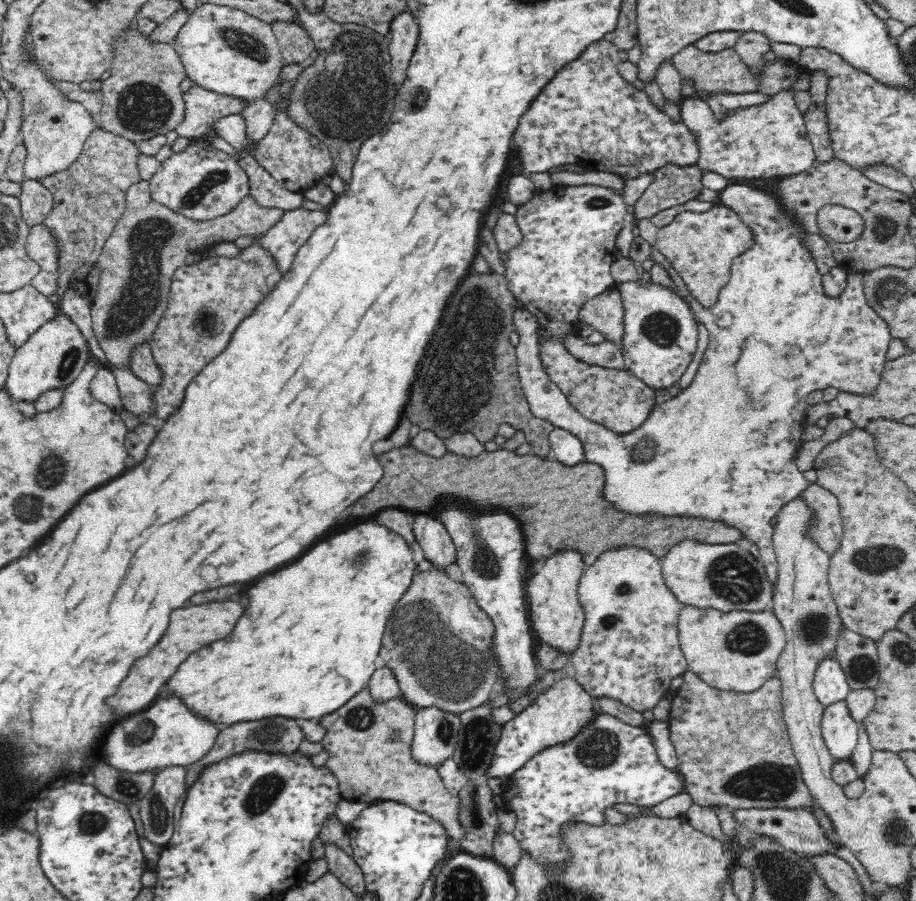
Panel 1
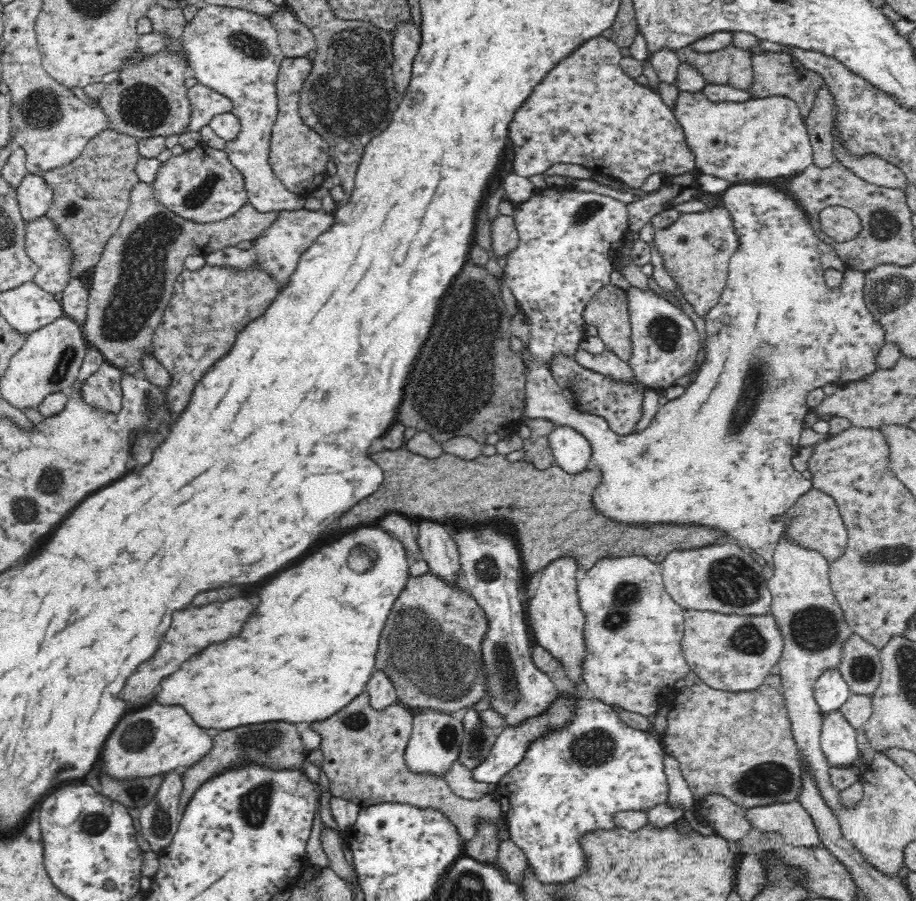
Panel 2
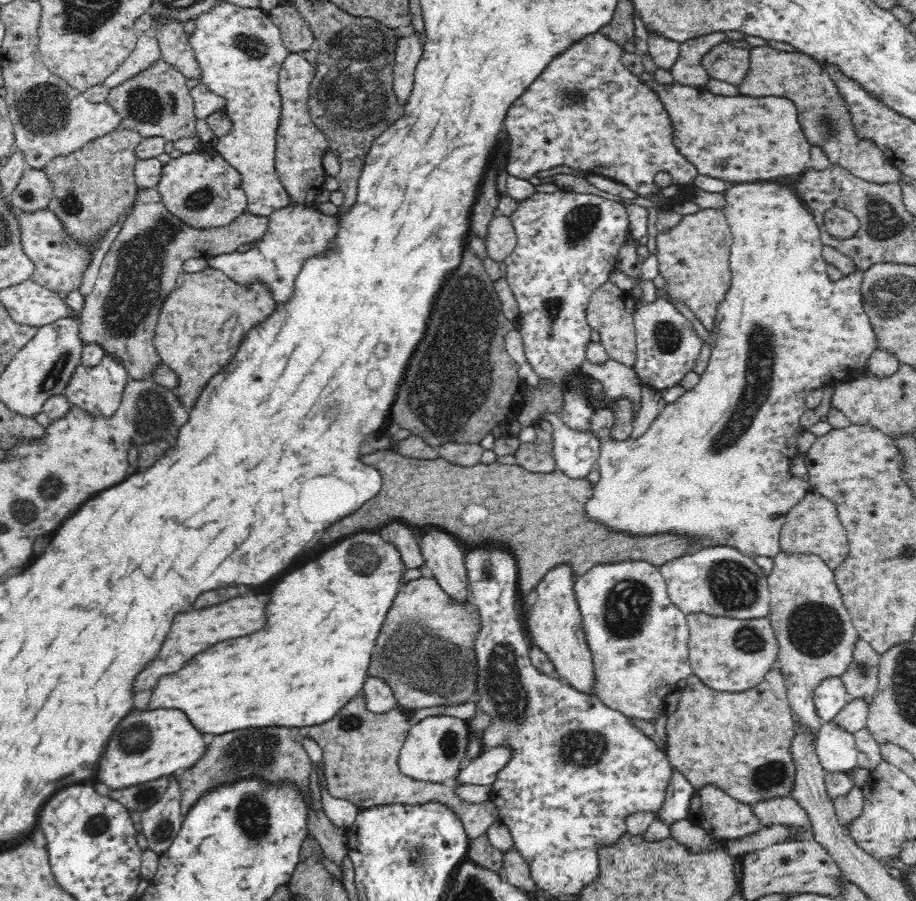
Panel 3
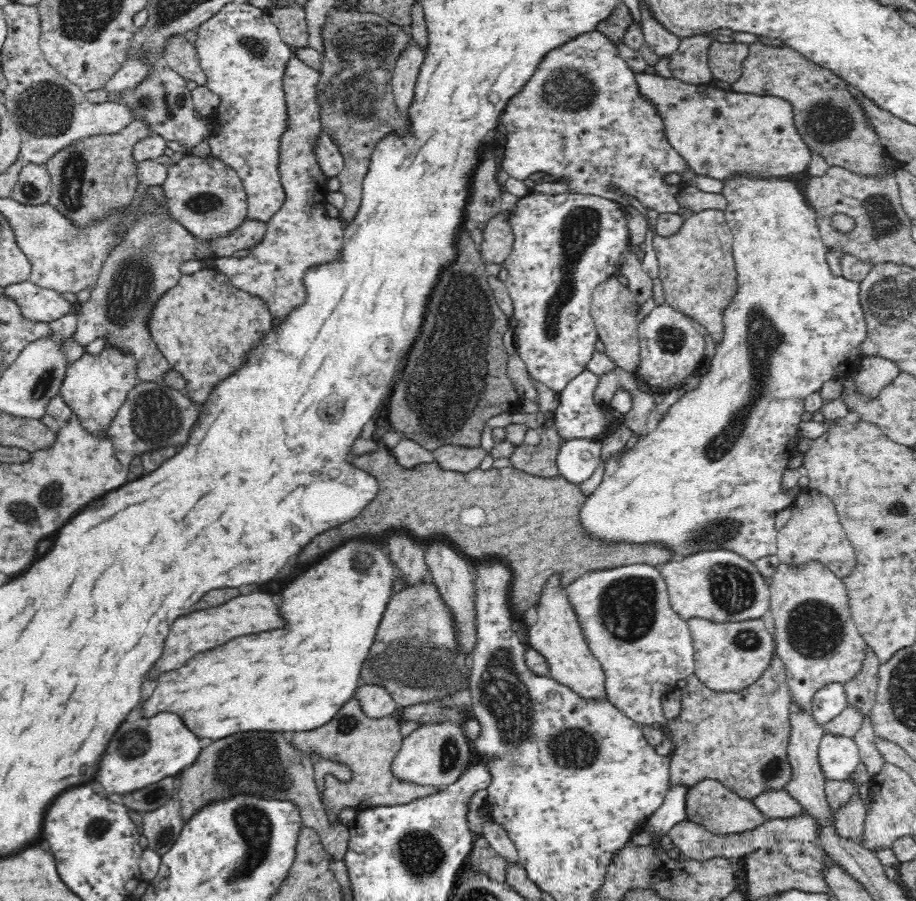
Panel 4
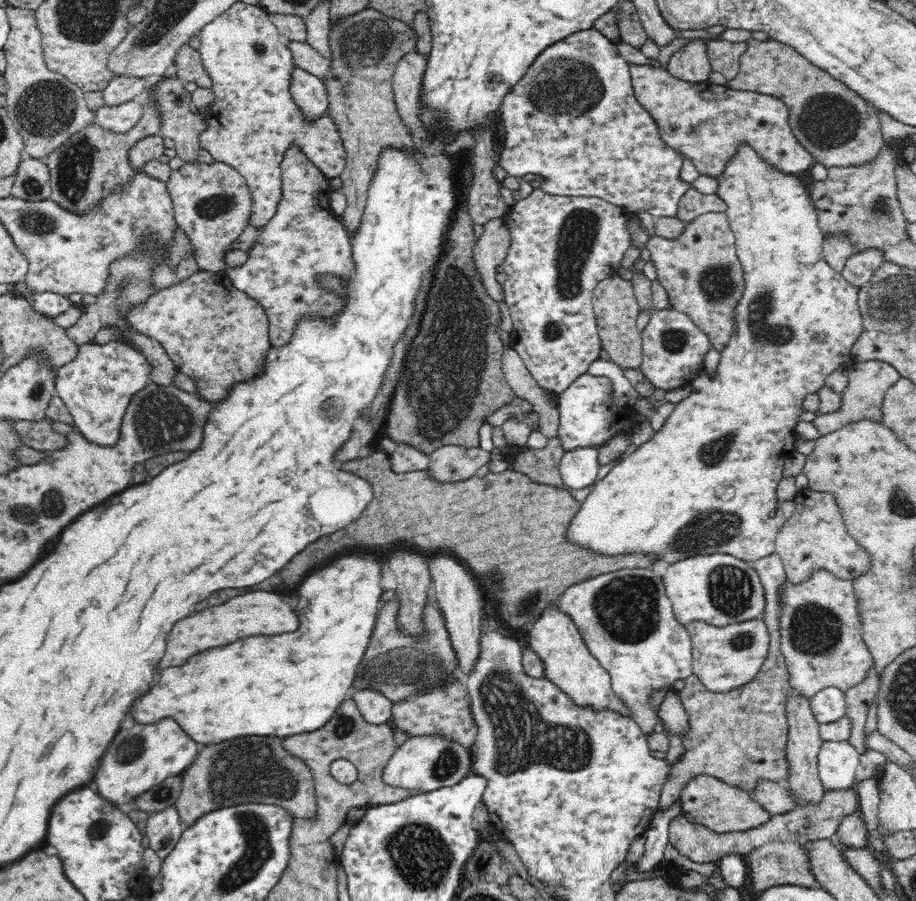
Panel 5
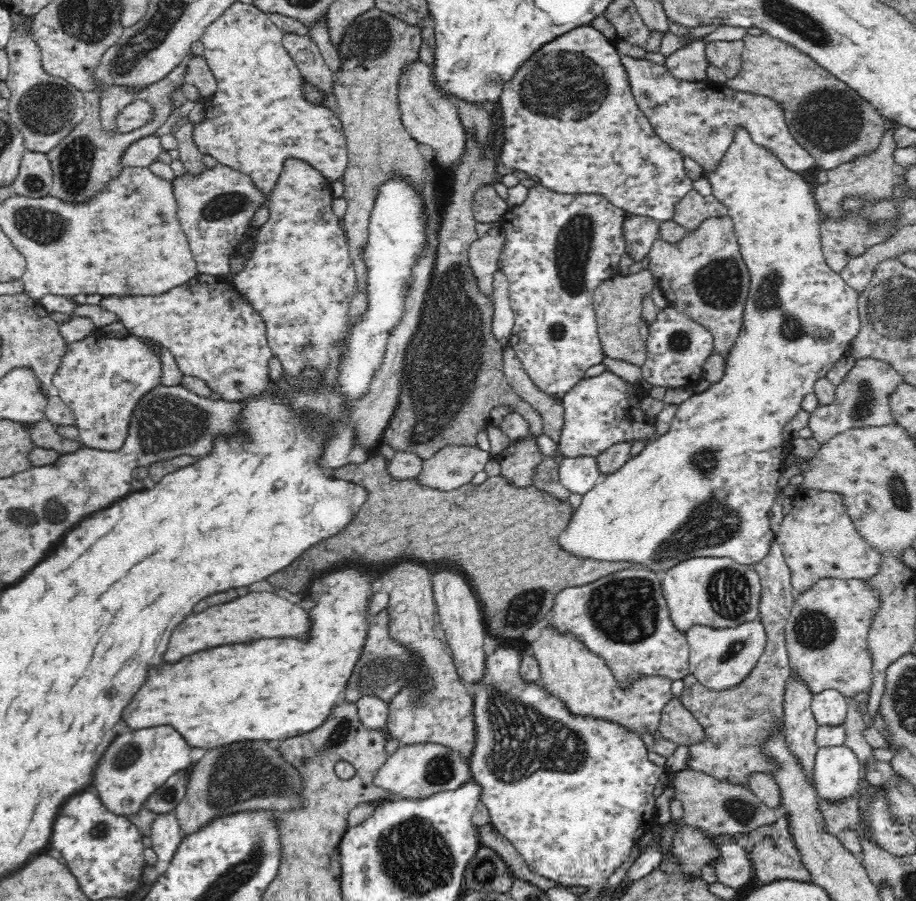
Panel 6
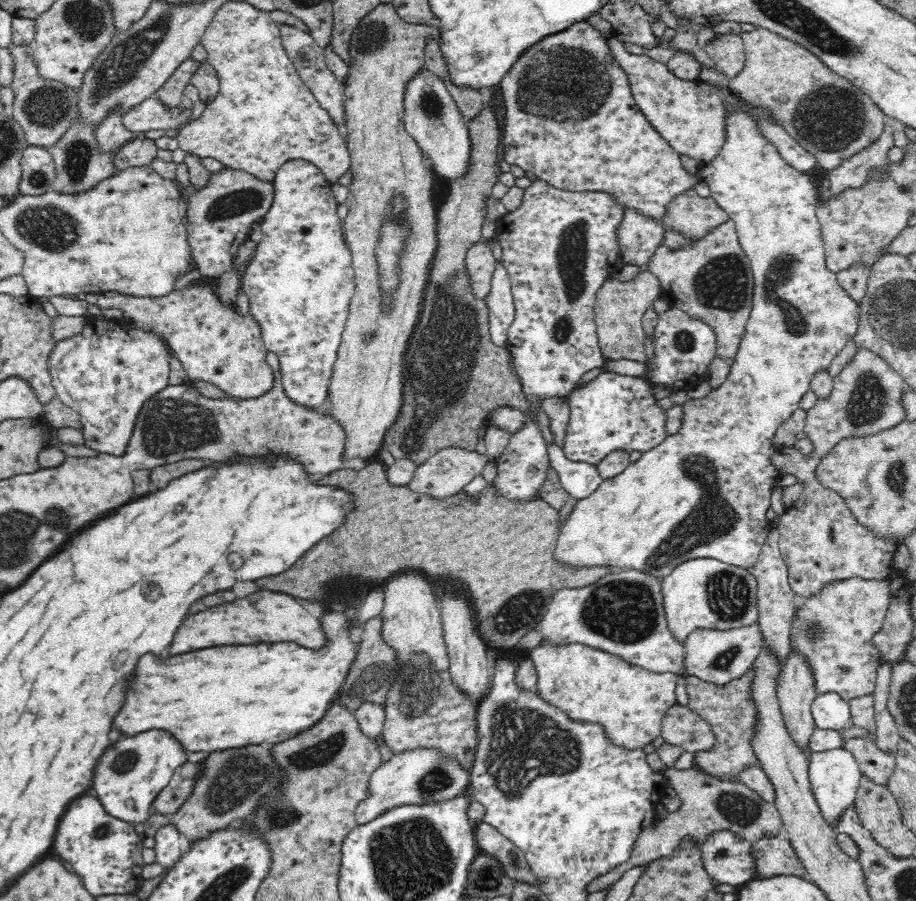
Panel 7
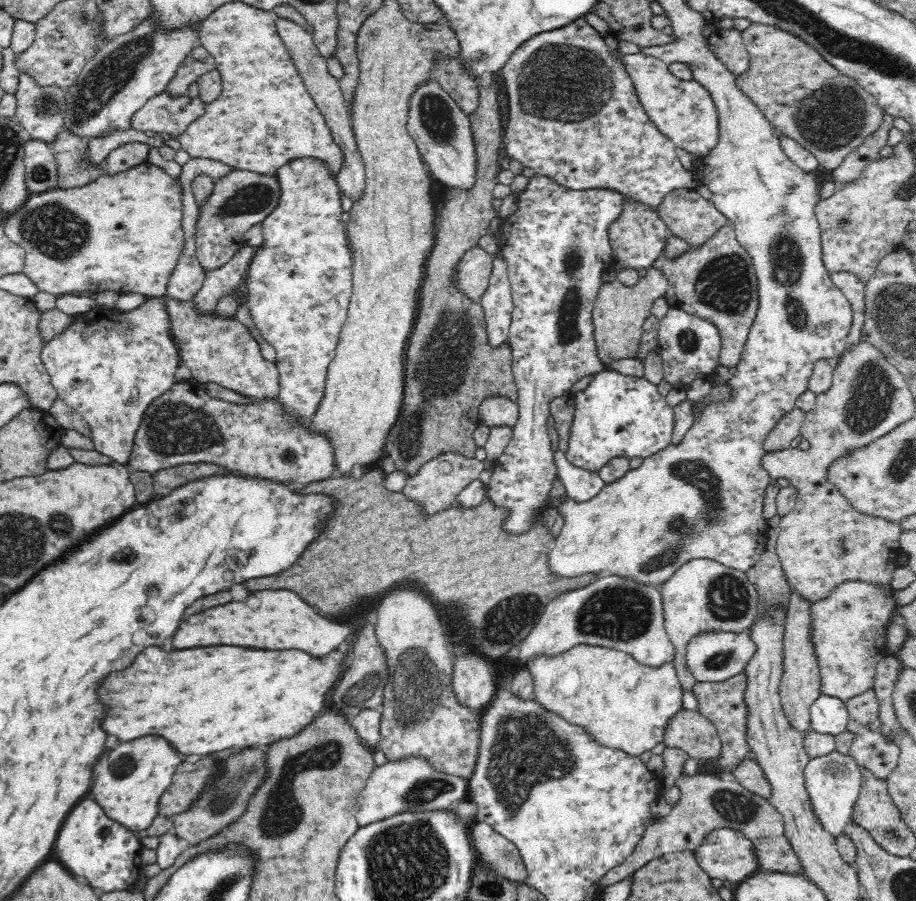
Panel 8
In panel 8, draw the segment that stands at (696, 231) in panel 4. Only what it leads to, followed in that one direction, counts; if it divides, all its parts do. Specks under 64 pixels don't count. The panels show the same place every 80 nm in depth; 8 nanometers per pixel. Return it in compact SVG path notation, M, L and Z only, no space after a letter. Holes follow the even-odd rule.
M729 221L708 240L705 240L697 247L689 247L688 250L685 250L677 257L668 257L662 252L656 257L652 267L659 270L665 280L674 286L675 306L688 314L711 322L717 328L717 333L720 335L721 340L719 362L732 370L740 360L741 350L747 338L749 326L755 317L758 294L758 284L752 258L738 242L733 222Z

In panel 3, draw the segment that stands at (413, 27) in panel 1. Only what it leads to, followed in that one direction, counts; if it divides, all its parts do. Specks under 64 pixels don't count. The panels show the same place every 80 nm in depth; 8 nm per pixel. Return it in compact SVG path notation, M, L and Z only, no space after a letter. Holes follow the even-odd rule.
M414 32L410 36L400 36L396 42L393 66L393 89L400 103L404 104L413 88L415 66L423 52L423 36Z

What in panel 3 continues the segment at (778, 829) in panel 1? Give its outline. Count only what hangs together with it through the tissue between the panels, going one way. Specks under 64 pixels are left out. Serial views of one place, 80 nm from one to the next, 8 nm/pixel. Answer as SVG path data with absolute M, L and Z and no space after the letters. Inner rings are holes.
M792 797L772 798L771 801L758 802L751 807L751 811L762 827L783 826L791 830L790 840L815 841L808 813Z

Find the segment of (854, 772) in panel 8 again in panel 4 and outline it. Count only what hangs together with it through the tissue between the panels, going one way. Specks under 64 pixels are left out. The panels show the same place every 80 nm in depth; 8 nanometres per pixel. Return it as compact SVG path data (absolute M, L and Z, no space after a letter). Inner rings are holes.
M826 730L820 737L818 758L824 776L830 779L850 778L861 761L853 737L836 735Z

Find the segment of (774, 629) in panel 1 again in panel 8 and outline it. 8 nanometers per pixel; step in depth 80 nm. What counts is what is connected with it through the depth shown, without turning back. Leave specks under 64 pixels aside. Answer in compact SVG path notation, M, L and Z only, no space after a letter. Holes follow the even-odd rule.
M753 630L742 632L700 632L685 646L686 666L693 678L700 682L720 683L743 673L756 654L756 643L752 641Z

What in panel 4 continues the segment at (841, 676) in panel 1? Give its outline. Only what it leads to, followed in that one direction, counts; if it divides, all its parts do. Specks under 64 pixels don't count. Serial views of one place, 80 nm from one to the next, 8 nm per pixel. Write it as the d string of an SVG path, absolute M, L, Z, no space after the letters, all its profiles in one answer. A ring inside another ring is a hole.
M829 682L816 691L811 701L810 713L823 726L836 718L848 705L844 685L840 682Z

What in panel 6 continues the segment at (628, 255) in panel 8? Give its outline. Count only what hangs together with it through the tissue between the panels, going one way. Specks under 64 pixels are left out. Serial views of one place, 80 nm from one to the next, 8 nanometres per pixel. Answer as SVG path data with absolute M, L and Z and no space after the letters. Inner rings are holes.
M627 213L624 220L626 252L634 261L642 261L649 254L652 243L659 237L657 222L647 216Z

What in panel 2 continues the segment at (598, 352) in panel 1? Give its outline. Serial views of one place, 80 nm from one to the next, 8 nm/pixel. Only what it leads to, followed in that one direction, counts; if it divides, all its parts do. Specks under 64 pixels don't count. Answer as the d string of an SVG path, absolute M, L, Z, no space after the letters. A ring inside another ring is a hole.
M578 347L573 352L573 357L582 367L590 368L620 381L636 381L629 364L608 347L599 353L592 353Z

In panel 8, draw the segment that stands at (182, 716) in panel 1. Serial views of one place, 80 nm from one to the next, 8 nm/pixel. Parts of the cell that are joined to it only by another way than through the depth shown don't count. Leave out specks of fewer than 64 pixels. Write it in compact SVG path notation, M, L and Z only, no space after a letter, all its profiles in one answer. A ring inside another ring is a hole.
M140 736L130 742L122 742L118 748L108 750L100 756L100 762L94 766L94 778L92 778L92 792L96 802L112 820L124 823L124 826L132 831L147 829L157 816L157 802L160 795L170 786L176 773L176 766L182 762L182 754L176 752L170 742L164 736Z

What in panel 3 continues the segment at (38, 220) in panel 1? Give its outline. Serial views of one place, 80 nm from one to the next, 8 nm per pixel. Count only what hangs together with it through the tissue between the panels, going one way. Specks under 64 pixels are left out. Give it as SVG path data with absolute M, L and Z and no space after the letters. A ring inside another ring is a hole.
M28 168L9 198L11 204L22 213L38 213L47 210L53 198L53 186L42 170Z

